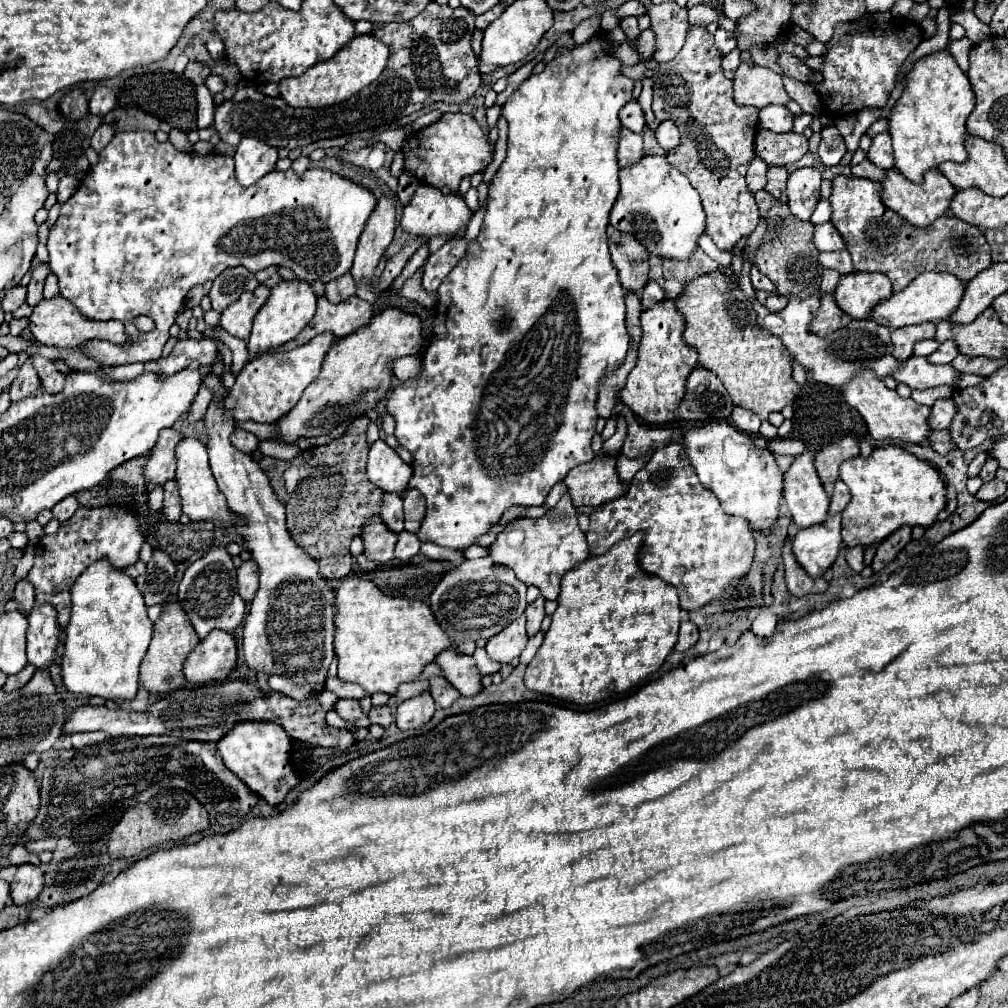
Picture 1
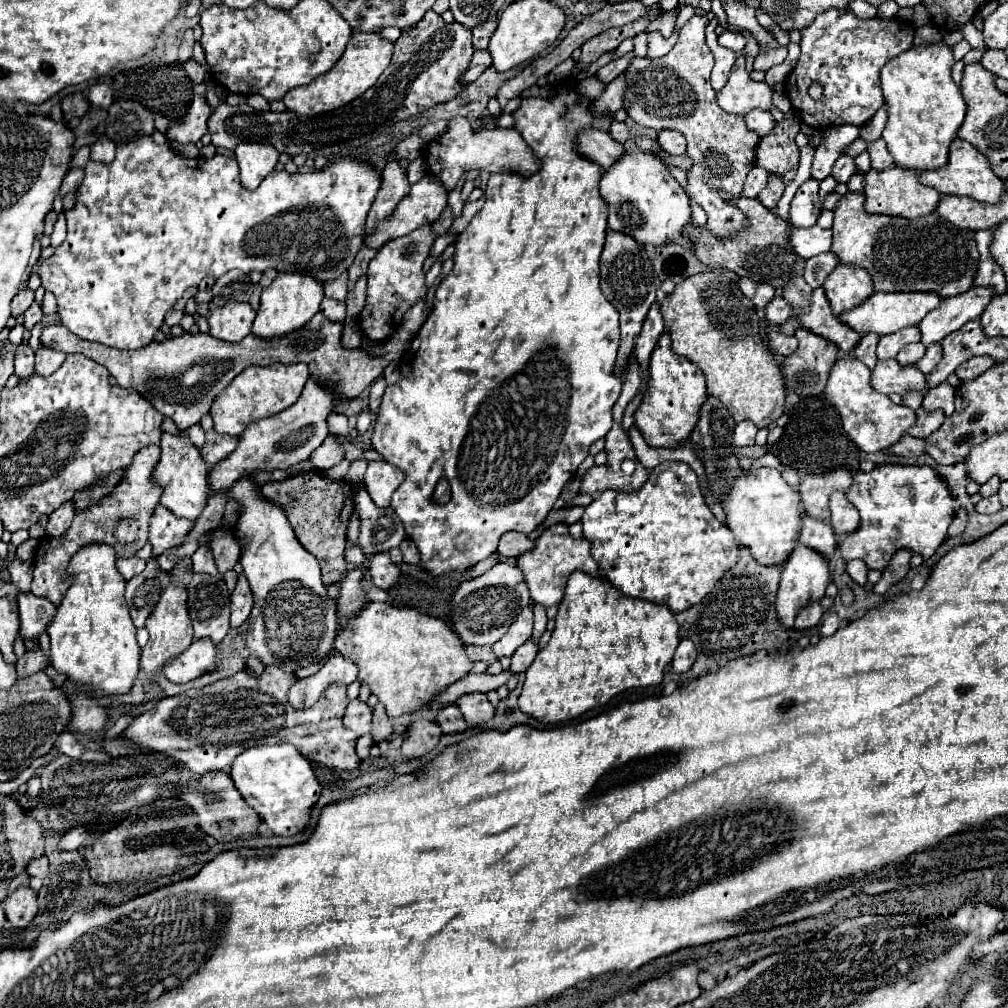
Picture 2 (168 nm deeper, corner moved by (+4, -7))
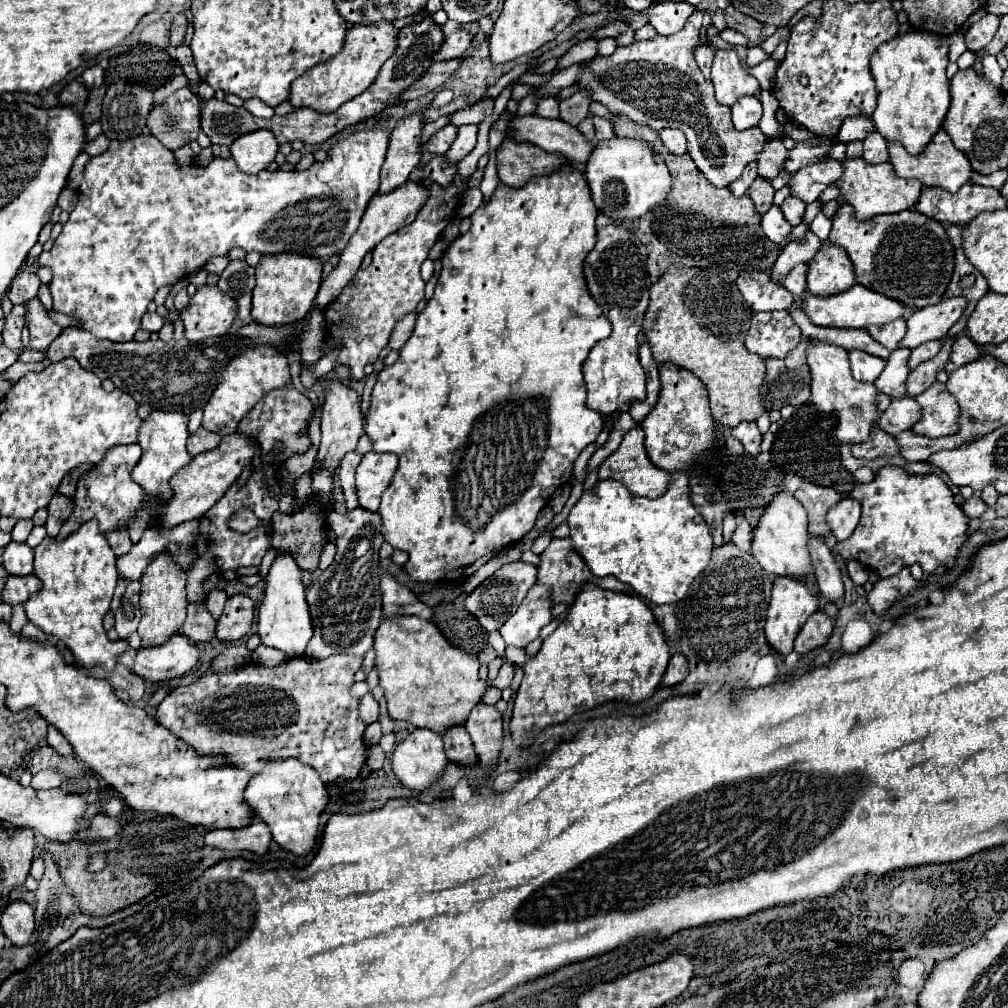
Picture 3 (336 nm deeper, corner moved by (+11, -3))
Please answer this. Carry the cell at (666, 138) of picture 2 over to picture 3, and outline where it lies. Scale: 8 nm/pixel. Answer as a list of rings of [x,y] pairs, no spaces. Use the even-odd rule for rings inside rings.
[[[662,129],[660,139],[662,139],[664,147],[670,153],[676,153],[676,155],[686,153],[686,137],[682,135],[682,131],[678,131],[678,129]]]

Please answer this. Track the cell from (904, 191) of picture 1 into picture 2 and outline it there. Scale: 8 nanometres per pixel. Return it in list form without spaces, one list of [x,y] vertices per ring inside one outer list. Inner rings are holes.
[[[889,167],[885,171],[867,171],[863,175],[863,195],[865,195],[865,211],[875,215],[897,215],[905,219],[917,219],[921,215],[929,215],[935,211],[941,195],[933,187],[925,187],[917,181],[915,171],[905,171],[903,167]]]

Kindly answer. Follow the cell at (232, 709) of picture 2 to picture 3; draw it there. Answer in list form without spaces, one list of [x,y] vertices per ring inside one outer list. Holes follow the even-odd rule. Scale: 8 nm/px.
[[[330,655],[328,659],[296,657],[272,669],[248,663],[246,667],[222,673],[208,671],[196,683],[176,687],[166,695],[156,709],[156,721],[188,743],[200,757],[224,757],[234,769],[250,769],[252,773],[258,773],[264,759],[300,757],[302,763],[318,771],[324,783],[340,783],[340,779],[354,779],[368,755],[362,739],[366,723],[362,723],[358,715],[358,699],[350,695],[350,685],[354,683],[354,673],[360,665],[362,657]]]

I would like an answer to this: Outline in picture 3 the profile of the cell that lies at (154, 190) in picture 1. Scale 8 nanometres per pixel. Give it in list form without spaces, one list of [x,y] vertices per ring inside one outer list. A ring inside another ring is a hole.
[[[376,127],[372,131],[356,131],[352,135],[348,135],[346,139],[334,143],[328,151],[328,157],[324,163],[314,163],[310,169],[306,171],[260,171],[258,175],[246,175],[242,171],[238,171],[234,159],[220,159],[214,157],[208,165],[178,165],[174,159],[174,153],[166,147],[162,147],[162,143],[154,137],[154,135],[138,135],[134,139],[128,141],[112,141],[110,147],[98,155],[92,157],[86,163],[84,169],[84,179],[78,187],[78,203],[74,207],[74,211],[70,213],[68,221],[62,227],[62,233],[58,235],[58,239],[54,241],[54,247],[50,251],[42,251],[38,257],[38,263],[42,267],[48,267],[52,271],[52,281],[50,281],[50,293],[54,299],[54,309],[58,313],[64,313],[72,319],[76,319],[88,333],[92,333],[98,339],[108,339],[108,341],[116,341],[116,343],[126,343],[134,339],[134,333],[140,329],[140,321],[146,315],[146,309],[150,305],[150,301],[154,299],[156,291],[164,285],[174,285],[176,281],[180,281],[182,277],[188,277],[190,273],[194,273],[198,267],[202,267],[206,261],[210,261],[212,257],[228,257],[228,253],[236,247],[244,249],[246,253],[250,251],[258,251],[260,255],[278,255],[278,253],[298,253],[298,255],[308,255],[320,261],[330,259],[332,255],[340,255],[344,251],[344,247],[348,245],[350,237],[354,235],[354,231],[360,225],[360,219],[366,211],[366,205],[370,203],[370,199],[376,195],[378,191],[378,183],[380,183],[380,167],[384,163],[384,155],[388,149],[388,137],[390,133],[384,127]]]

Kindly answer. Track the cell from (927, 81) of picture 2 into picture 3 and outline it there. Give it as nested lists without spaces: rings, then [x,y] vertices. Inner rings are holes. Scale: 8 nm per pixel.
[[[912,31],[906,35],[896,35],[892,41],[888,41],[884,47],[880,47],[872,57],[872,77],[876,81],[876,93],[878,93],[878,107],[872,115],[876,131],[890,143],[900,143],[910,155],[922,155],[936,135],[940,131],[942,121],[950,107],[950,87],[946,77],[946,65],[948,65],[948,37],[934,35],[926,31]]]

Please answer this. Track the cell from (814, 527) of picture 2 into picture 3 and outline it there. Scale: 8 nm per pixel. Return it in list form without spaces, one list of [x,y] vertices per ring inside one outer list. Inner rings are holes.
[[[810,537],[808,551],[812,557],[814,575],[816,575],[820,595],[824,595],[826,599],[830,599],[834,603],[840,603],[842,593],[844,593],[844,585],[840,579],[840,569],[836,565],[836,559],[826,545],[826,539],[824,537]]]

